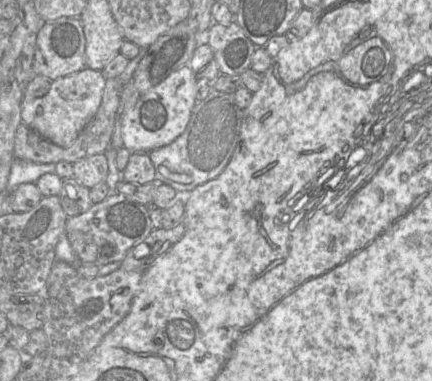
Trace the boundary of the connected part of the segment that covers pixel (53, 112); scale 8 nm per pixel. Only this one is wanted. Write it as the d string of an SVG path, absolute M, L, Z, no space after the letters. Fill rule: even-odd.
M87 67L54 79L48 93L44 96L31 101L25 101L23 98L22 122L54 144L68 147L95 116L102 101L105 85L106 79L102 71Z

